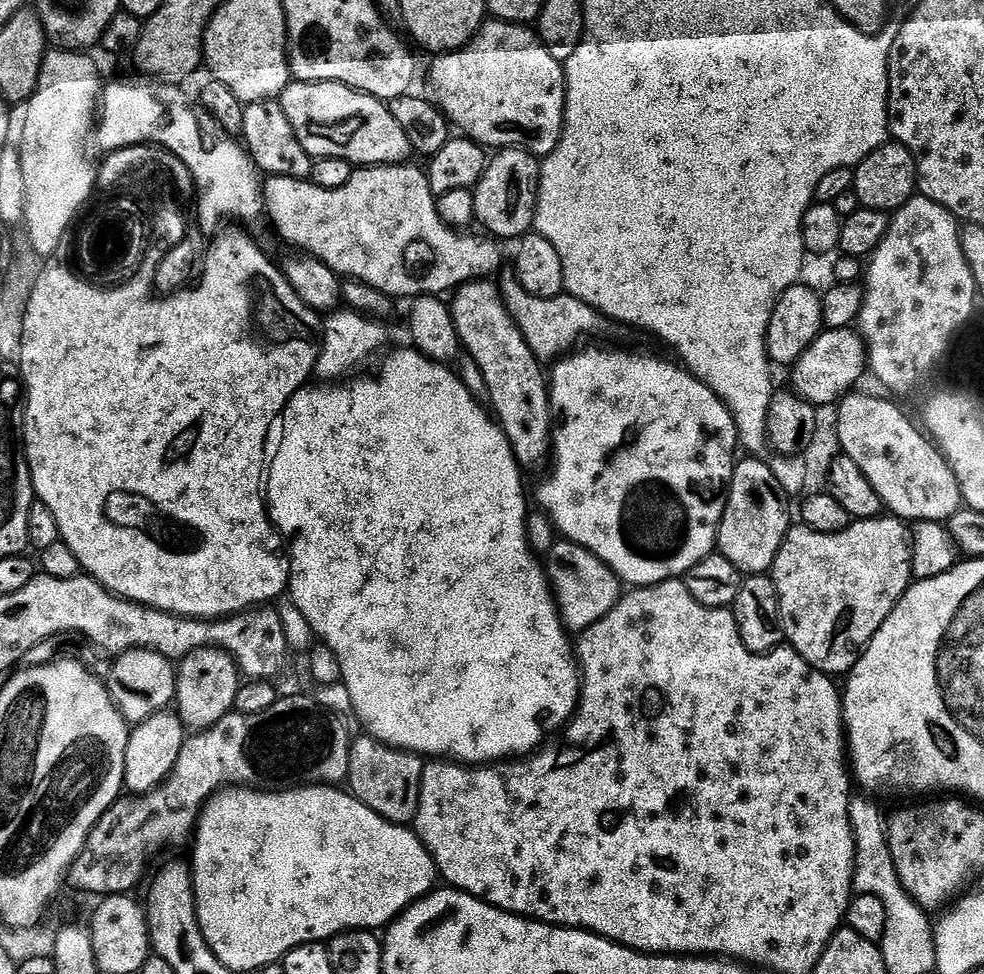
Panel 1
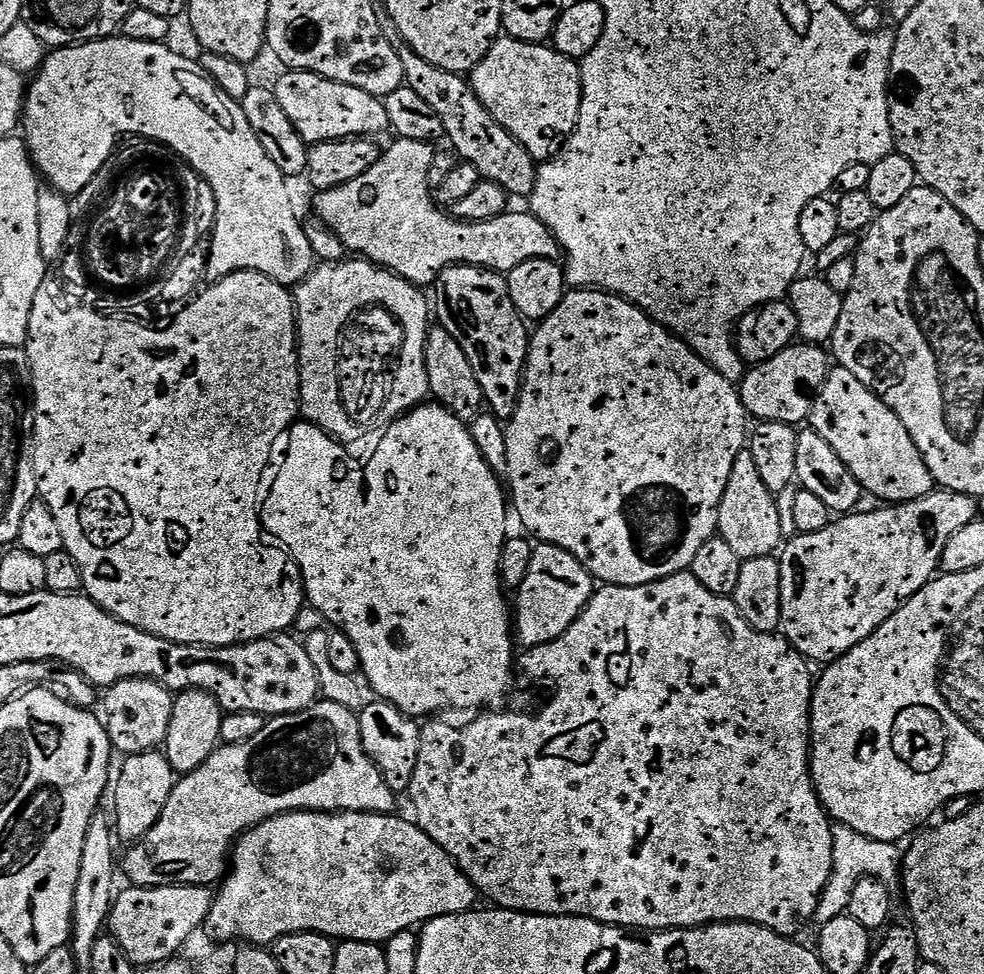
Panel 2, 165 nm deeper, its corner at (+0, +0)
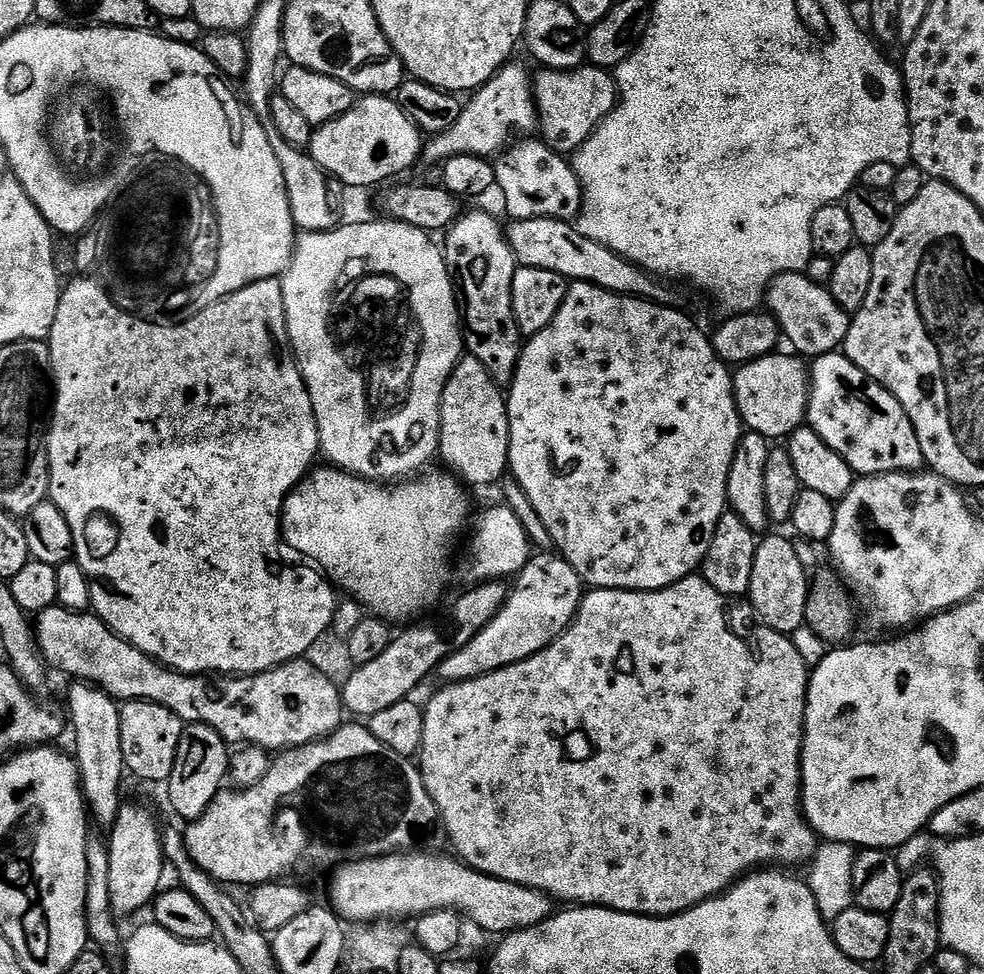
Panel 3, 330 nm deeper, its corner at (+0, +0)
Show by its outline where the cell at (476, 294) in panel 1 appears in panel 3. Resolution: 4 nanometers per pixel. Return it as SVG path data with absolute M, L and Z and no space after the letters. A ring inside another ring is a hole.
M465 211L443 233L442 251L452 286L456 290L456 308L460 312L460 323L464 333L464 347L467 355L478 358L486 366L486 374L501 386L511 385L516 375L516 364L520 360L522 337L512 309L512 279L518 267L516 253L508 243L505 229L488 212Z

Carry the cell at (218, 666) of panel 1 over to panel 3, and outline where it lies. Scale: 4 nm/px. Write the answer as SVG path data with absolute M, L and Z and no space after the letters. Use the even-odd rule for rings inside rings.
M189 724L178 742L178 758L174 758L174 770L166 782L168 804L184 819L197 820L210 806L210 802L226 784L226 741L210 726Z

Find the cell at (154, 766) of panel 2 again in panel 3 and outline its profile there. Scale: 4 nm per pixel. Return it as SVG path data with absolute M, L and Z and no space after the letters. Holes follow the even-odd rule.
M121 803L120 812L116 815L116 821L110 826L112 837L107 837L106 845L109 854L109 888L112 909L121 917L136 912L139 908L147 909L155 901L161 891L160 879L166 872L166 861L164 859L164 847L162 845L162 834L156 830L156 820L144 808L136 804Z

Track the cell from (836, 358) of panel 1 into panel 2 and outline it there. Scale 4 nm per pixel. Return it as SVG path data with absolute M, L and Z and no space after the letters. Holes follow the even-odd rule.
M800 347L787 348L765 364L747 369L744 379L739 381L738 391L749 417L769 424L793 426L800 426L800 423L804 424L809 419L812 405L828 380L830 365L828 366L828 356L823 347Z

